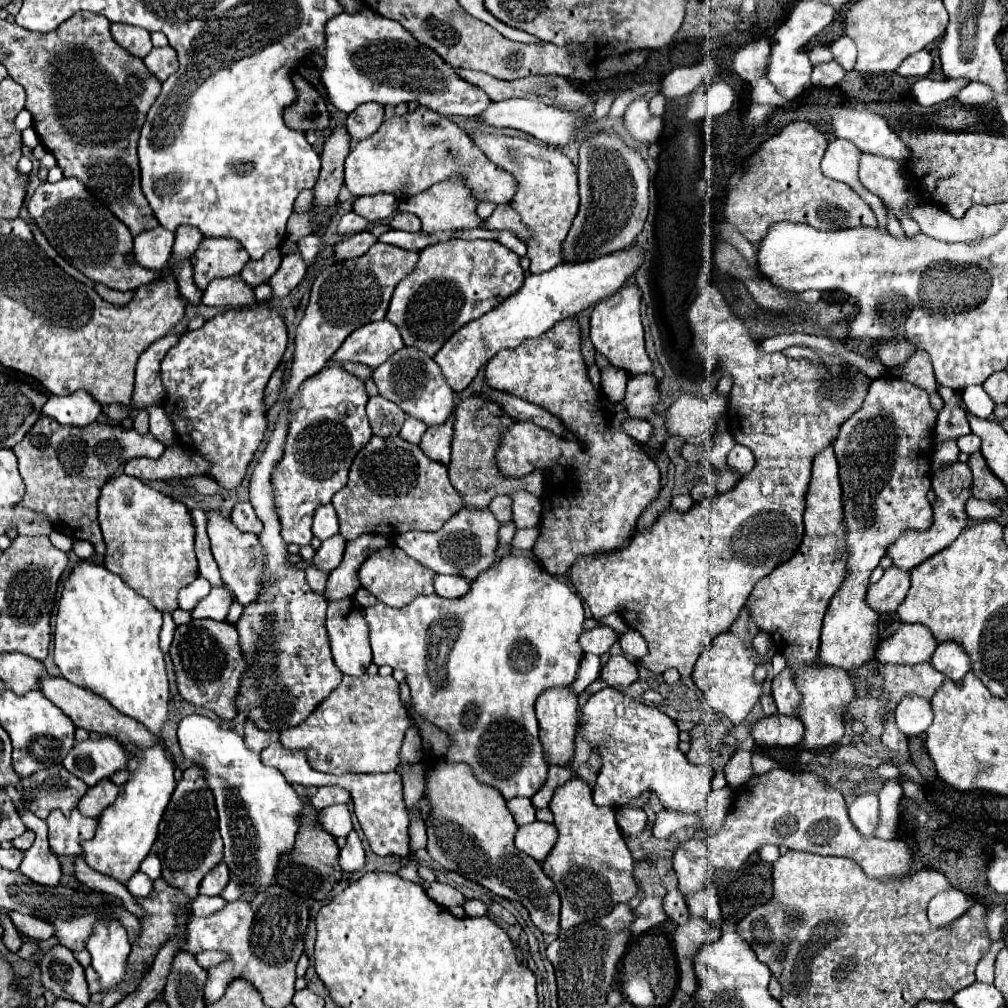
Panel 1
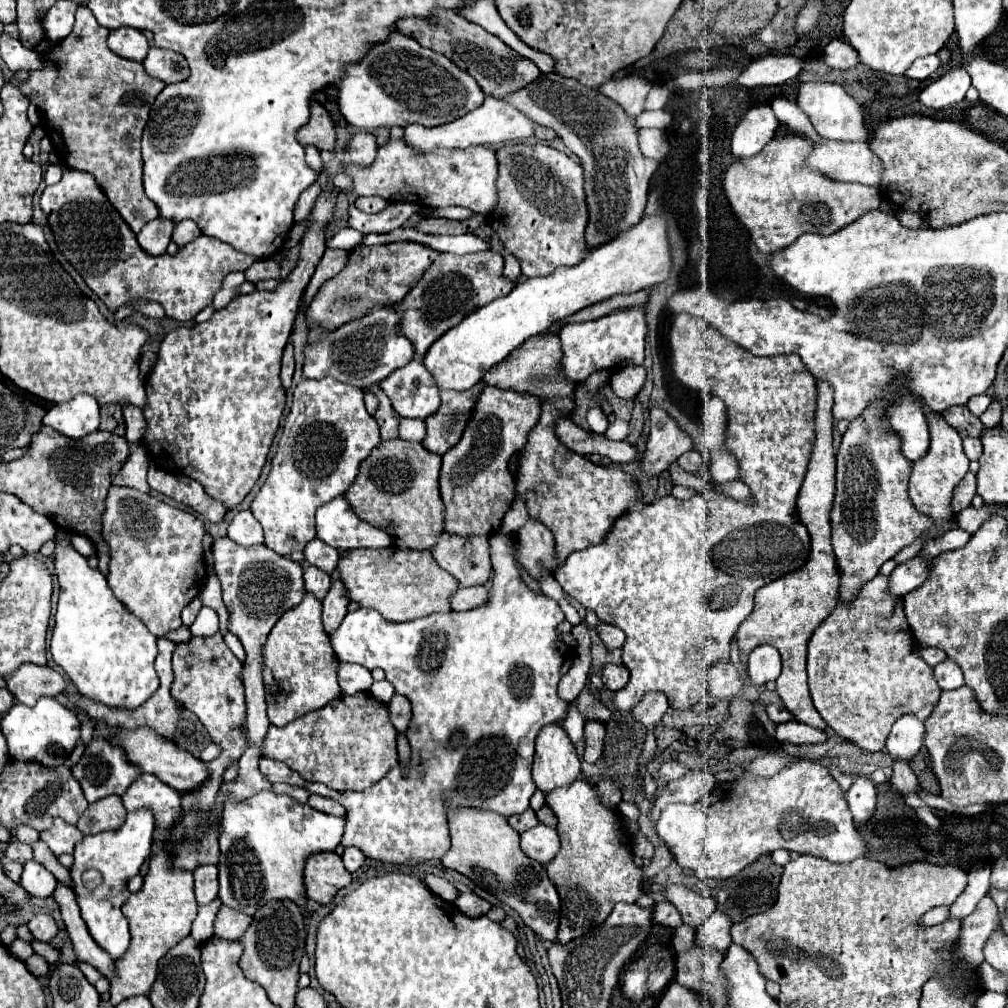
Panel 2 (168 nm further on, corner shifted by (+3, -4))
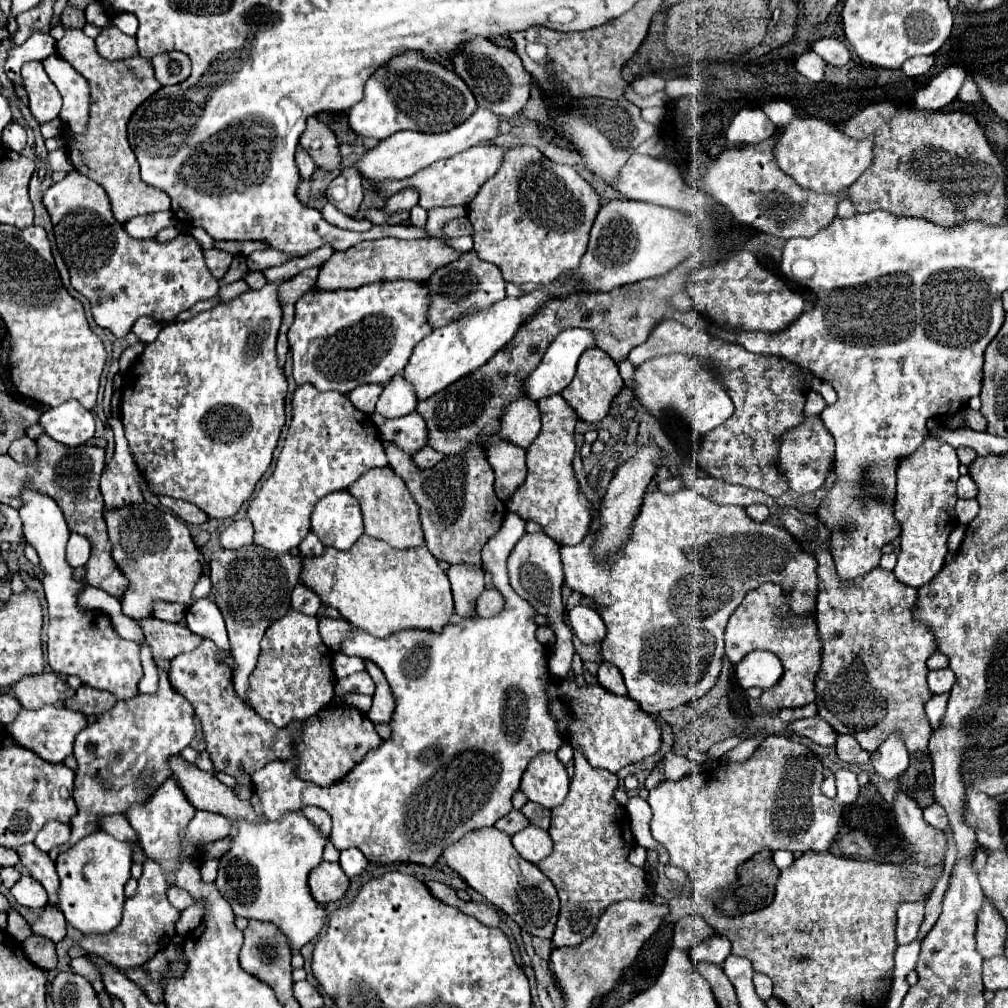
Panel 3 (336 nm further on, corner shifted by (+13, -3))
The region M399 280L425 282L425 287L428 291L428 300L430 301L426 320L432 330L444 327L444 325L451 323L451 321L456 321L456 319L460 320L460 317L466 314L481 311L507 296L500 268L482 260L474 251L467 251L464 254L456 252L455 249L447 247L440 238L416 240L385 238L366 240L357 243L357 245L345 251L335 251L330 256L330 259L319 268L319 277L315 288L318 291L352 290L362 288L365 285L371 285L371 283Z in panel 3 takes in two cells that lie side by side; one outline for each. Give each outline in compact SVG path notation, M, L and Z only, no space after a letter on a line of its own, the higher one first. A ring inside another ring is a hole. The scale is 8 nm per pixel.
M440 238L366 240L345 251L335 251L330 259L319 268L315 288L318 291L338 291L359 289L371 283L387 281L426 282L432 272L448 265L460 256L462 253L447 247Z
M467 251L448 265L436 269L426 280L425 287L430 301L426 320L432 330L460 320L466 314L481 311L507 296L500 268L482 260L474 251Z

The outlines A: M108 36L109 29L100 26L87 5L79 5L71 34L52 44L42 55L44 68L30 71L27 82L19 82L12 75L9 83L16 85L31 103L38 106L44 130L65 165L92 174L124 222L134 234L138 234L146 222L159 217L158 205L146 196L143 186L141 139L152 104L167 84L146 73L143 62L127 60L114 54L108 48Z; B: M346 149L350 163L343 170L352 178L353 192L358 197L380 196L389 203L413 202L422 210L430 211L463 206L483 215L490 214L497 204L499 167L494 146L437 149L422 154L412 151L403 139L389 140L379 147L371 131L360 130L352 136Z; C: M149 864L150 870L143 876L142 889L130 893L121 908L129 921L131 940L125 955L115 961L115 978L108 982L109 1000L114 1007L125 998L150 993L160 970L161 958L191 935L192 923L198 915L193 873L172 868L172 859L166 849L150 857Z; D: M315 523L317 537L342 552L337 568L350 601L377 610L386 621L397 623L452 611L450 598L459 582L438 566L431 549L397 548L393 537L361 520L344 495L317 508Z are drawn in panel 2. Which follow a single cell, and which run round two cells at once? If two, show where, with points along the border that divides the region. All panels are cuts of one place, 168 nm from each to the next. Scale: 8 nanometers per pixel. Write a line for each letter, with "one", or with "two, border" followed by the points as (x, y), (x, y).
A: one
B: two, border (379, 147), (373, 161), (369, 165), (362, 166), (350, 163)
C: one
D: two, border (393, 544), (375, 548), (356, 547), (342, 552)

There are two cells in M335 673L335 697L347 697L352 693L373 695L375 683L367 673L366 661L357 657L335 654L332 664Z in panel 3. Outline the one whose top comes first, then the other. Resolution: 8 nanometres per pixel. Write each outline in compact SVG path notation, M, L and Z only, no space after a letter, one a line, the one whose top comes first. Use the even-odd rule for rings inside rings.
M335 654L332 664L335 678L347 677L348 674L354 672L364 672L367 670L366 661L357 657L347 657Z
M367 670L348 674L347 677L335 678L335 697L347 697L352 693L373 695L374 692L375 683L372 681L370 674L367 673Z

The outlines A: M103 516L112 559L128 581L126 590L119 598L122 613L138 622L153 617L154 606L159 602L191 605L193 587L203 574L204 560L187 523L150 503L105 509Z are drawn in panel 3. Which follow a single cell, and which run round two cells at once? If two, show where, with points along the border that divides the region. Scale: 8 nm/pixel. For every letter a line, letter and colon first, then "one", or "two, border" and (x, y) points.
A: one

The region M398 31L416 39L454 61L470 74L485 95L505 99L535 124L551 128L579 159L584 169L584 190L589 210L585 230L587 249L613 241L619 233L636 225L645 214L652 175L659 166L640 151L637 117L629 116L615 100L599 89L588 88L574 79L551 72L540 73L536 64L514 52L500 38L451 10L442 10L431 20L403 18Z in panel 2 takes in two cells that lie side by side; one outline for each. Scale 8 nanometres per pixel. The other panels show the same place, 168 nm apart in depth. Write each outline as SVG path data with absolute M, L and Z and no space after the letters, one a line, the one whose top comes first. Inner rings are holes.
M442 10L431 20L421 18L403 18L397 22L398 31L404 36L416 39L424 48L430 48L454 61L460 70L470 74L485 95L498 100L507 95L522 90L525 86L537 80L541 75L536 64L514 52L500 38L490 34L484 28L470 22L465 16L451 10Z
M551 72L507 95L505 101L526 114L535 124L551 128L579 159L584 169L584 190L589 210L585 230L587 249L613 241L619 233L636 225L645 214L652 175L659 166L640 151L637 117L629 116L615 100L599 89Z

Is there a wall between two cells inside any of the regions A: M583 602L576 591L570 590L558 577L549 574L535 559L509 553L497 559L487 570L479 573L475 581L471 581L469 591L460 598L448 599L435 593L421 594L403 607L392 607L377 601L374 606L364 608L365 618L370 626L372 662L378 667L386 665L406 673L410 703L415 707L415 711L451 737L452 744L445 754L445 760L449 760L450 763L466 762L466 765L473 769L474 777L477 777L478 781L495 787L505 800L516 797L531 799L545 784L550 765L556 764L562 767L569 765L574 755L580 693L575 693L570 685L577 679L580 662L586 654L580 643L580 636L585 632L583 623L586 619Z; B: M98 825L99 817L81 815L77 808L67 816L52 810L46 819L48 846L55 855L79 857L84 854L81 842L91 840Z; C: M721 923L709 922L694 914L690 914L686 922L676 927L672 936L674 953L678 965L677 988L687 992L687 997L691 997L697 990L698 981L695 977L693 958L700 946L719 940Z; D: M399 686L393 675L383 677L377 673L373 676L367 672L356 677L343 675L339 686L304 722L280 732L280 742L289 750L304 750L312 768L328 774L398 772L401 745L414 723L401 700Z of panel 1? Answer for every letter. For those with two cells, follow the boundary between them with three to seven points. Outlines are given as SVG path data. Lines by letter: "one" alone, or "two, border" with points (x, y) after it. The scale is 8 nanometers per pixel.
A: two, border (569, 685), (549, 686), (534, 702), (539, 741), (542, 746), (544, 759), (550, 764)
B: one
C: one
D: one

